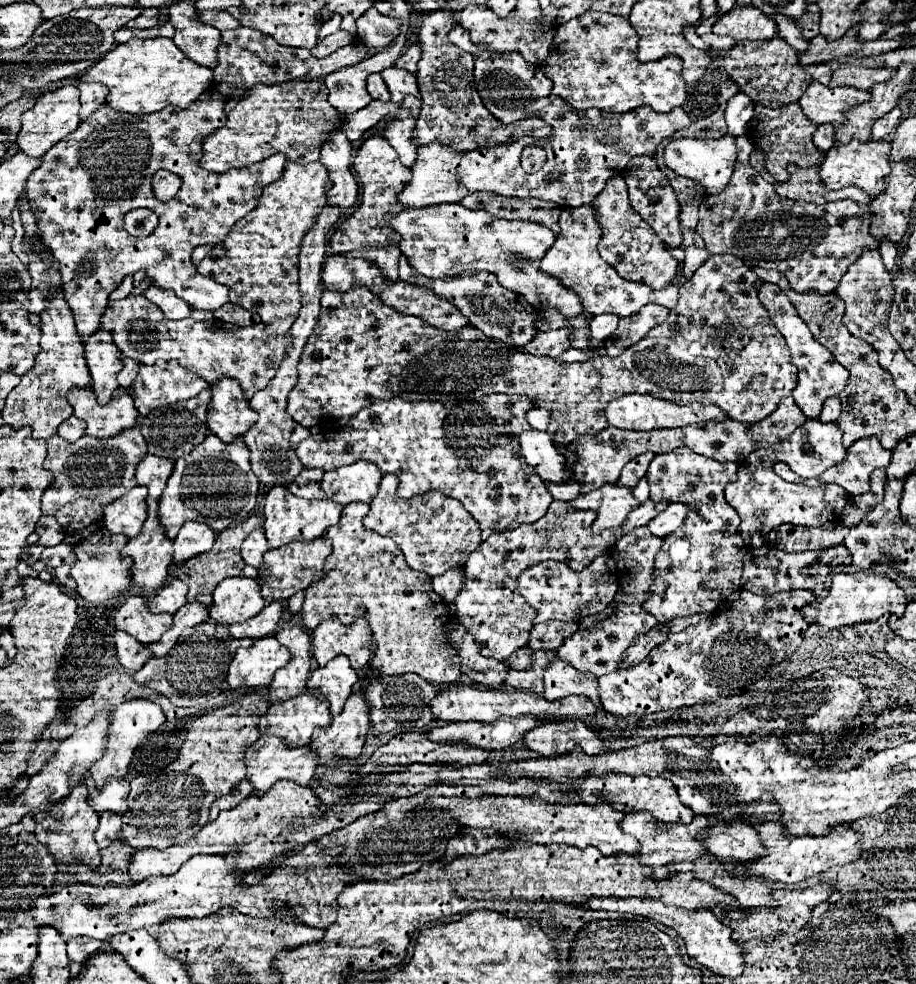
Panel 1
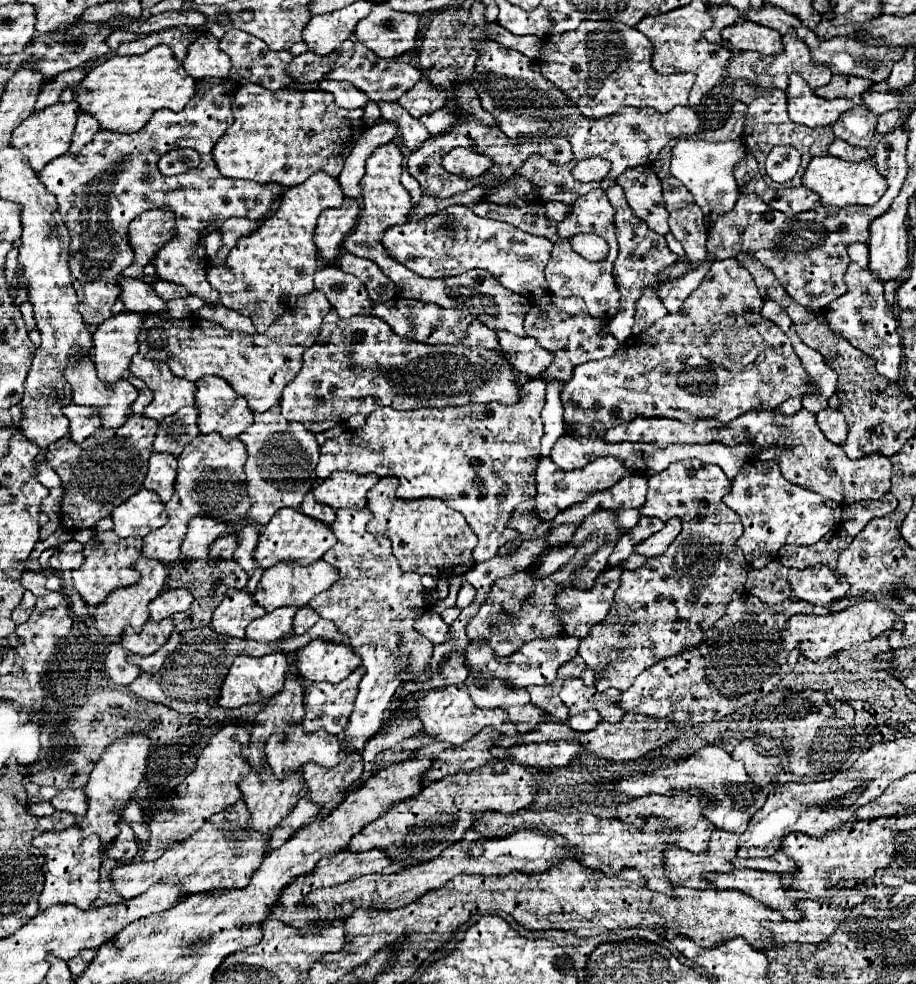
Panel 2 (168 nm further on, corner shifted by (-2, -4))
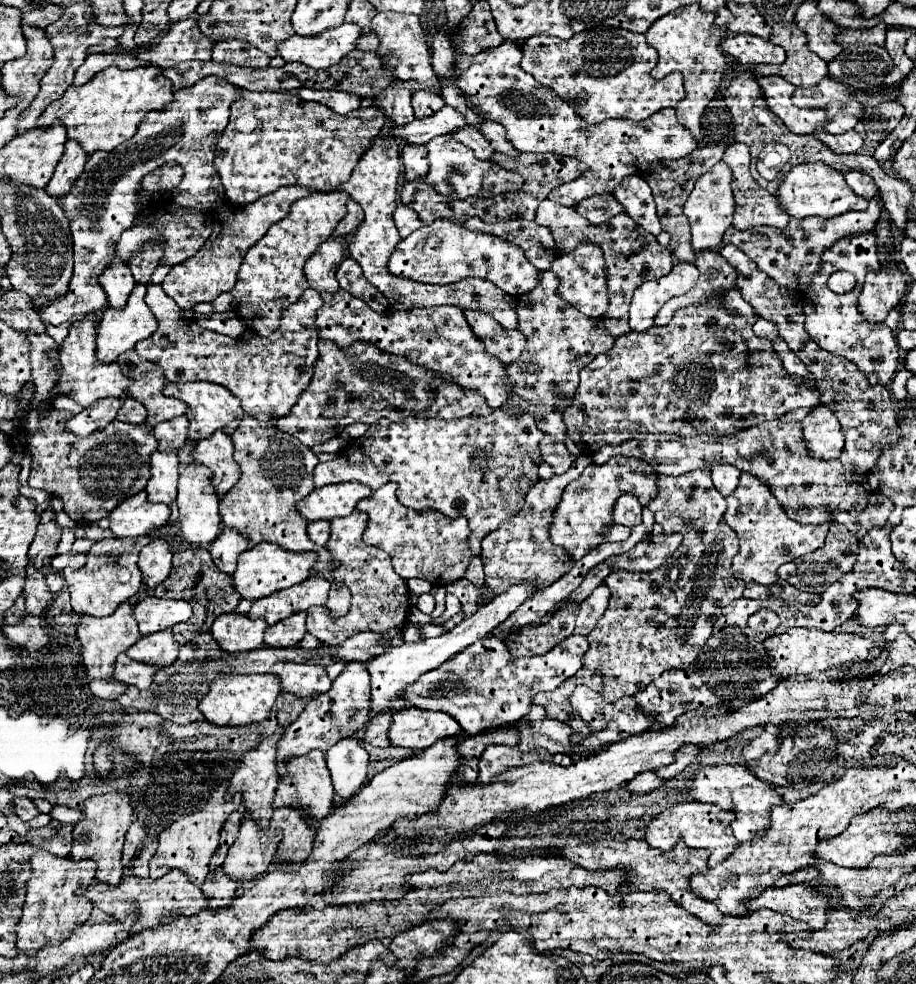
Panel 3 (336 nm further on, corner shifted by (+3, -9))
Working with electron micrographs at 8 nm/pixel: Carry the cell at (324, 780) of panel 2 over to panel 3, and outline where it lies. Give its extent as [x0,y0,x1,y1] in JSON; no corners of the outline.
[268,808,316,864]

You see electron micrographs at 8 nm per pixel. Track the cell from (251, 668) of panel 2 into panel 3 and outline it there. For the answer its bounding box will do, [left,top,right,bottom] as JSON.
[200,674,280,726]

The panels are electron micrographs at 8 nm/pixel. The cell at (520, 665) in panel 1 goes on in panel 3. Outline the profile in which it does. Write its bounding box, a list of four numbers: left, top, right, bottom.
[402,636,586,736]

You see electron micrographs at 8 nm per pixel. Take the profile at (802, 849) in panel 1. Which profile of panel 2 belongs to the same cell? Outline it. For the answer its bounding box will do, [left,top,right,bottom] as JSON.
[781,819,895,897]

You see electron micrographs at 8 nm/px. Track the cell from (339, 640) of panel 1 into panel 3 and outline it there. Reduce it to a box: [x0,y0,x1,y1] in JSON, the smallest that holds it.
[270,662,330,698]

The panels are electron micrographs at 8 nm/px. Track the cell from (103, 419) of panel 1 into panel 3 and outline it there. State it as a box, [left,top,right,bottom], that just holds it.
[58,314,130,406]

